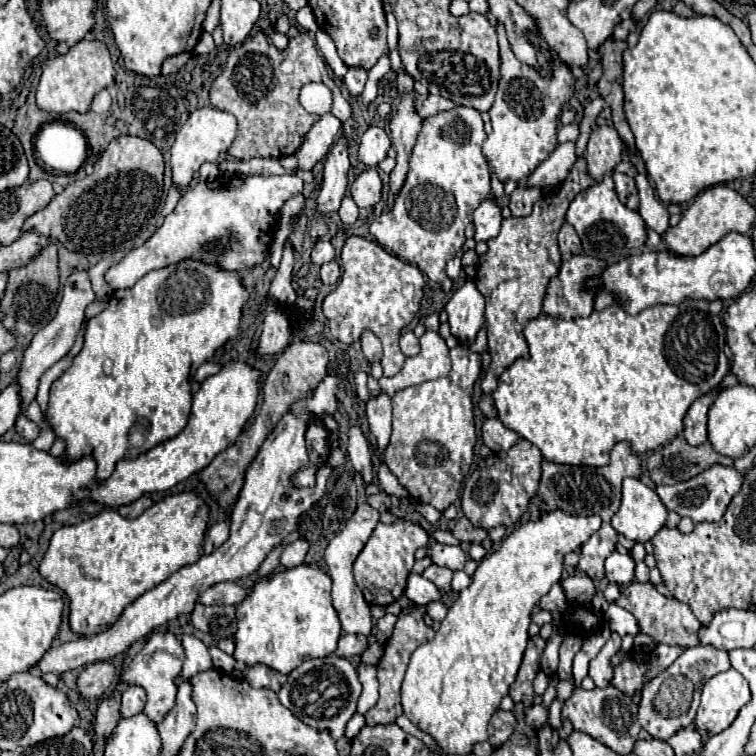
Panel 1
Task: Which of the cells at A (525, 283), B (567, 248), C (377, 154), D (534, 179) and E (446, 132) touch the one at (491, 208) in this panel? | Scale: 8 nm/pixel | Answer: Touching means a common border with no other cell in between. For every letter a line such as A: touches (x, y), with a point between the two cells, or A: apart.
A: touches (498, 231)
B: apart
C: apart
D: apart
E: touches (478, 206)

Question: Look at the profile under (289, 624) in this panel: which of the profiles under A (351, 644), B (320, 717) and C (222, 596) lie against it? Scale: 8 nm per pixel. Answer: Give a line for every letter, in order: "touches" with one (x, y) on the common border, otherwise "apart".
A: touches (337, 642)
B: touches (309, 659)
C: touches (244, 599)

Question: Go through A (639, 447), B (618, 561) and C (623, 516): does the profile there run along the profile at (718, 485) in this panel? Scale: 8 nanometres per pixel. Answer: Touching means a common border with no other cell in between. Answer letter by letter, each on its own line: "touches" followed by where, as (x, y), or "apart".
A: apart
B: apart
C: touches (661, 500)

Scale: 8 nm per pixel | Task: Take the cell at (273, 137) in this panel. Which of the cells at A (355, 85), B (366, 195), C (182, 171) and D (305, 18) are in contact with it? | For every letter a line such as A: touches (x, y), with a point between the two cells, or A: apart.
A: touches (342, 89)
B: apart
C: touches (236, 122)
D: touches (307, 31)

